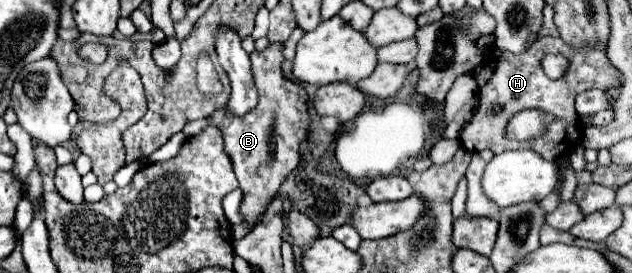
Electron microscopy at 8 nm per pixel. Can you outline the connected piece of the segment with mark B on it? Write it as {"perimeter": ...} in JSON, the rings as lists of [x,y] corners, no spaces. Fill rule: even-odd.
{"perimeter":[[[269,44],[263,52],[251,52],[251,72],[253,82],[259,94],[259,102],[255,110],[245,116],[233,116],[225,108],[217,108],[207,116],[211,126],[217,126],[223,134],[225,152],[231,158],[235,176],[239,180],[239,188],[243,190],[243,202],[239,206],[239,214],[249,230],[259,224],[263,210],[267,210],[271,198],[279,194],[281,182],[289,176],[289,172],[299,164],[299,144],[307,138],[309,128],[309,112],[307,112],[307,94],[301,84],[287,80],[281,72],[283,62],[281,44]]]}

